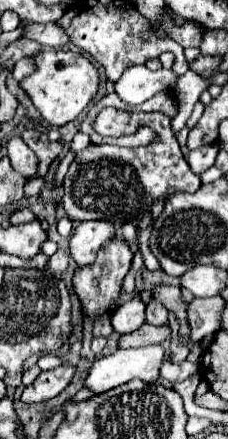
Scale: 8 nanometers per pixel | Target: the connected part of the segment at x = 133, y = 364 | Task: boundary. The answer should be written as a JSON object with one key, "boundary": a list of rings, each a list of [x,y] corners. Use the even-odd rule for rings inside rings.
{"boundary":[[[161,346],[115,350],[111,356],[105,356],[91,366],[85,386],[101,394],[135,378],[147,384],[157,384],[163,360],[165,350]]]}

